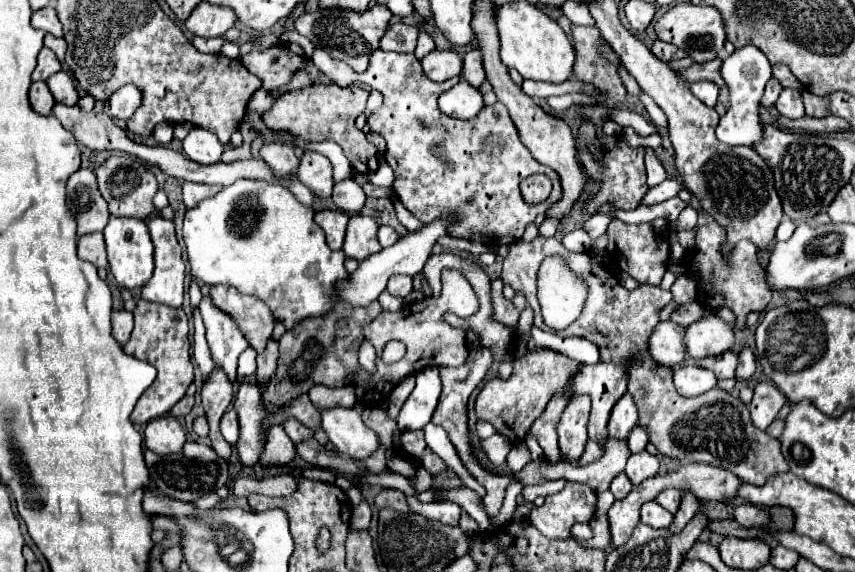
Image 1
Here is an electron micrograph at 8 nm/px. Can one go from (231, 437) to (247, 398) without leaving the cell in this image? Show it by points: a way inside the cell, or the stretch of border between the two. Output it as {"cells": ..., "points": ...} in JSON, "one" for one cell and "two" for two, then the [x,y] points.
{"cells":"two","points":[[232,407],[236,410],[236,413],[238,414],[240,426],[240,438],[235,445]]}

